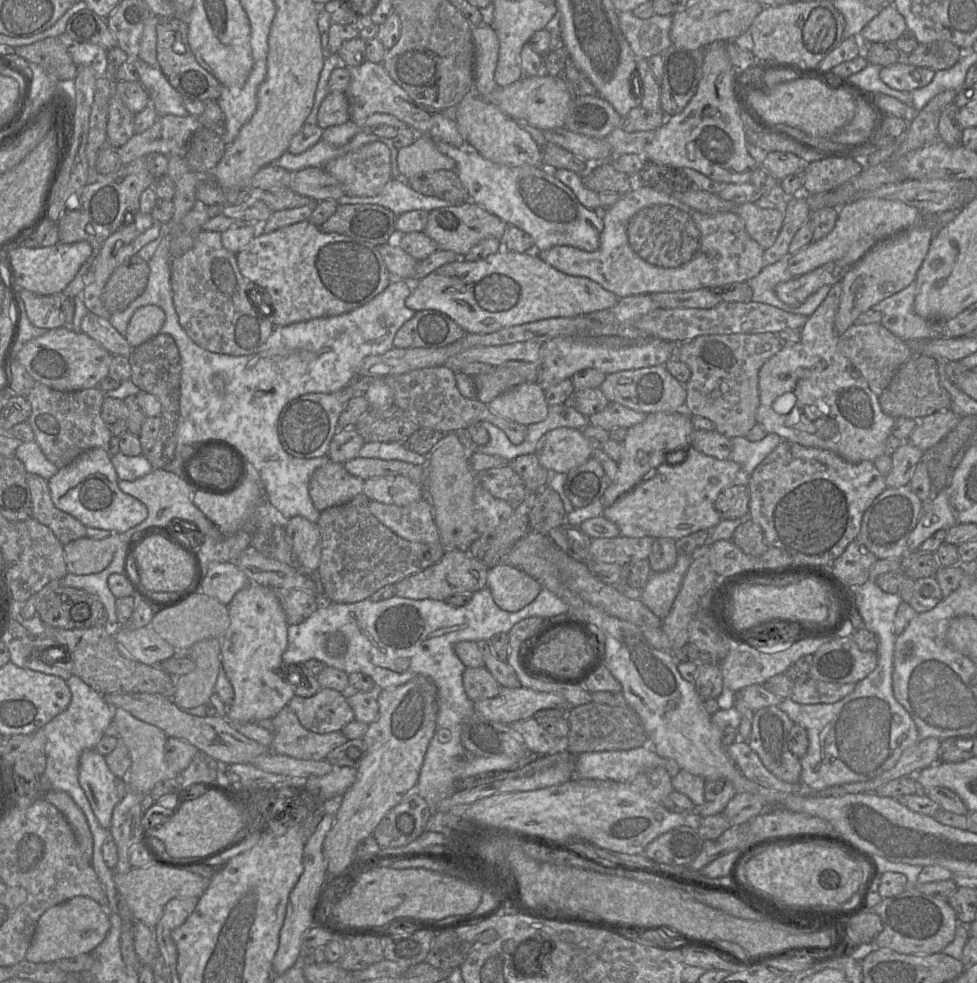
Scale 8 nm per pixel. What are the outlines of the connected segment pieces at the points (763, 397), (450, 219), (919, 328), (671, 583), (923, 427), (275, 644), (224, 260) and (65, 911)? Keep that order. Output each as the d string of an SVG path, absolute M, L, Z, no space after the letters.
M842 283L831 289L814 313L800 329L801 339L783 347L768 359L758 373L759 407L757 422L768 433L778 434L783 440L805 447L829 450L847 462L872 461L887 451L886 441L891 435L895 418L880 407L878 396L869 388L861 373L838 349L839 334L834 328L834 319L842 295Z
M466 201L462 204L429 211L423 232L436 243L438 250L451 251L462 258L483 240L501 240L507 227L508 225L497 216L472 201Z
M916 281L901 291L875 304L872 309L882 313L881 324L904 341L944 338L942 322L929 321L914 310Z
M679 554L671 569L652 573L642 589L640 600L660 619L669 614L692 561L692 554Z
M943 410L918 421L908 442L923 452L941 441L958 423L960 417L952 410Z
M248 582L241 590L239 590L234 595L231 602L228 604L228 615L229 626L224 635L221 637L221 666L225 670L226 676L233 687L234 698L232 704L228 706L226 718L229 719L232 723L247 723L250 721L272 719L294 697L296 687L296 685L293 685L290 682L290 678L289 681L287 681L287 677L285 677L284 680L283 678L277 675L277 670L279 670L281 665L283 664L282 654L284 653L287 647L287 627L289 624L286 621L285 613L278 599L274 595L272 588L268 586L263 586L256 582Z
M202 230L194 245L178 258L171 260L171 288L179 322L191 340L213 353L246 356L255 353L274 329L268 291L242 276L236 255L224 248L221 233Z
M76 896L47 909L39 918L25 959L33 963L53 963L84 953L92 953L106 938L111 927L109 911L85 896Z

